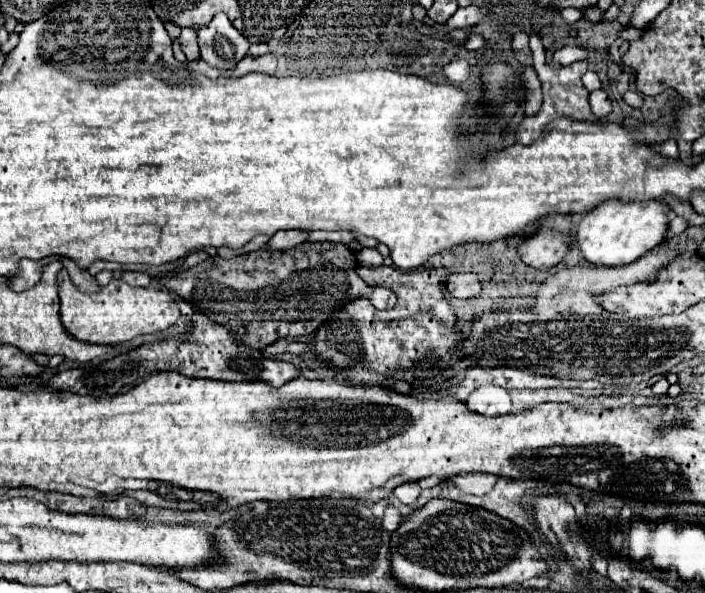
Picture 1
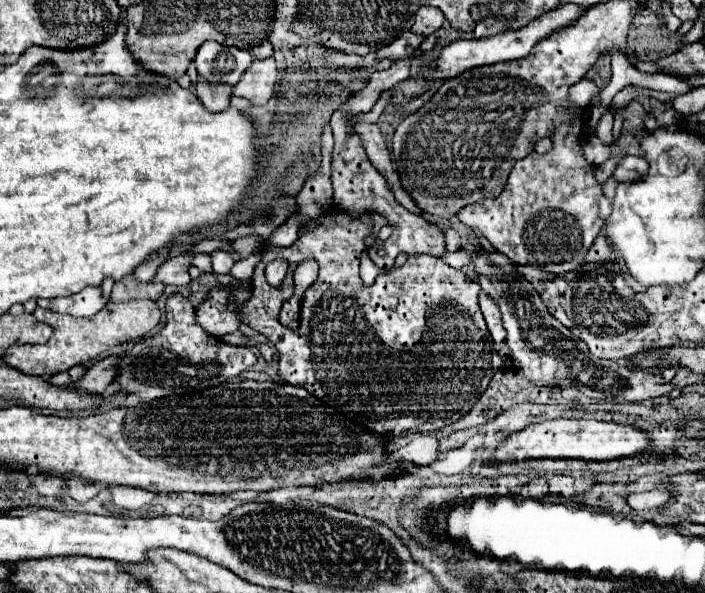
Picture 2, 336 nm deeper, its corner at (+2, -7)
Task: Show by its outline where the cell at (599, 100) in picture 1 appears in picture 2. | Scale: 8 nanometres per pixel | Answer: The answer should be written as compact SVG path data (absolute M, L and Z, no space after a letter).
M604 112L598 126L596 126L596 136L602 140L602 142L612 142L612 112Z

